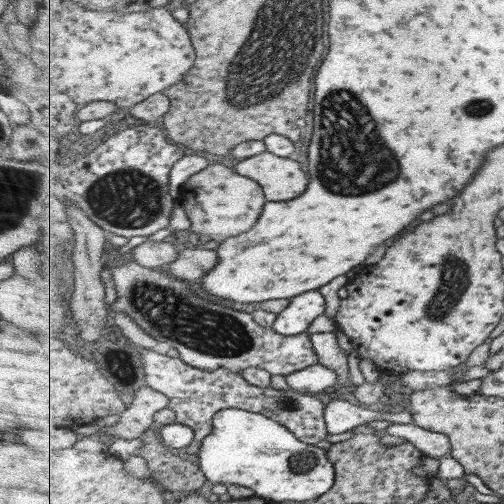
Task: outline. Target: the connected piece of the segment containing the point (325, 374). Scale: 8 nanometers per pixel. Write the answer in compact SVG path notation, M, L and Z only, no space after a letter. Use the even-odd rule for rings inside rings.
M323 364L309 366L305 370L293 372L285 376L285 380L290 388L297 392L322 394L325 388L331 388L338 383L337 372L327 368Z

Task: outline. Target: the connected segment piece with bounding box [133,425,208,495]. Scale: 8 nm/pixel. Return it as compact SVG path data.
M160 426L149 428L137 436L143 446L133 451L142 457L156 484L173 493L187 494L199 490L208 478L198 465L197 459L175 456L167 448L159 434Z

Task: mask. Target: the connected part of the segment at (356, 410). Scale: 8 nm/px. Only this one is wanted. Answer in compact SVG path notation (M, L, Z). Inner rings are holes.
M337 398L326 399L323 416L325 416L325 428L329 430L329 435L351 431L372 420L385 420L398 424L413 422L412 414L406 410L403 412L385 412L378 408L371 409L358 403Z

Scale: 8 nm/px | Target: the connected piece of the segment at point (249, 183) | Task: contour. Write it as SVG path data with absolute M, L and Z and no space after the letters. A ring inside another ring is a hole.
M218 163L191 176L183 185L179 201L190 219L189 229L196 234L209 236L211 240L227 240L231 236L249 232L257 224L267 204L261 184L241 176L235 168Z

